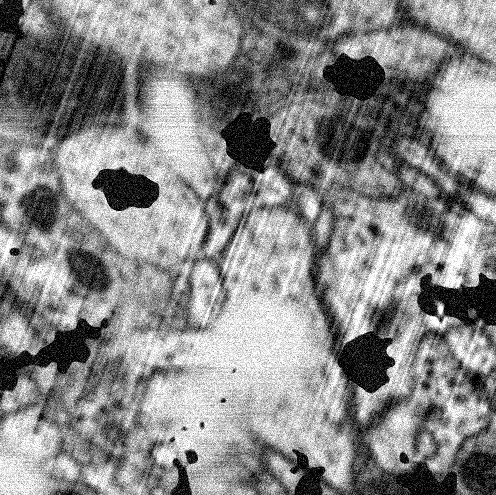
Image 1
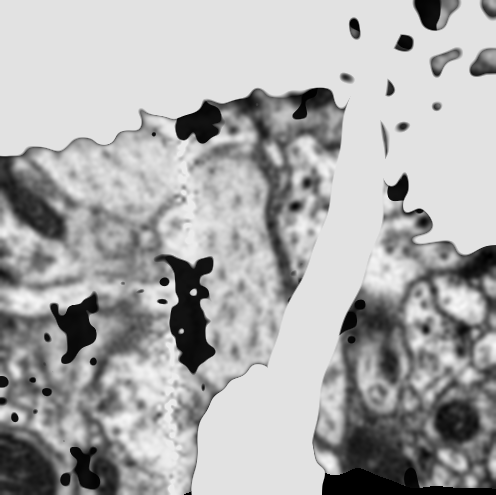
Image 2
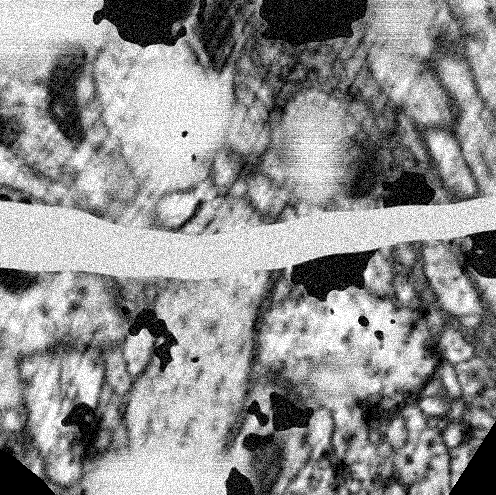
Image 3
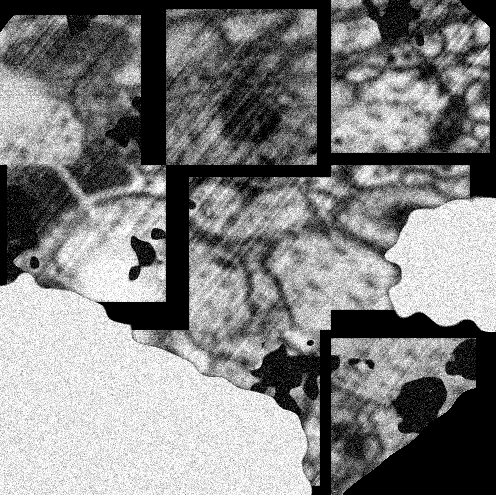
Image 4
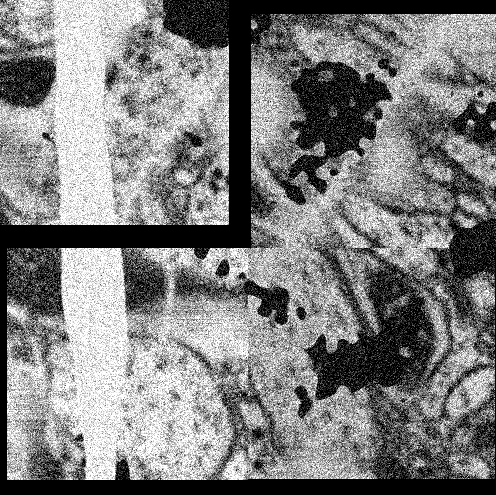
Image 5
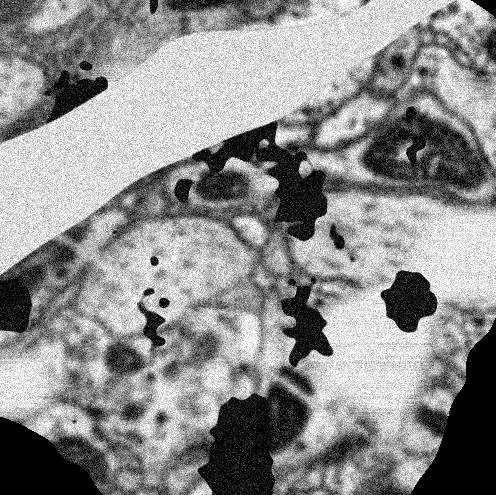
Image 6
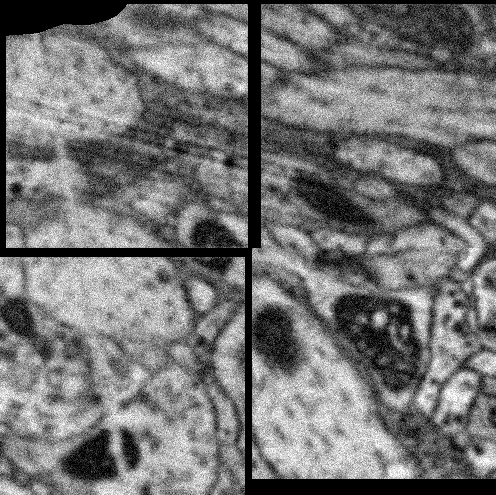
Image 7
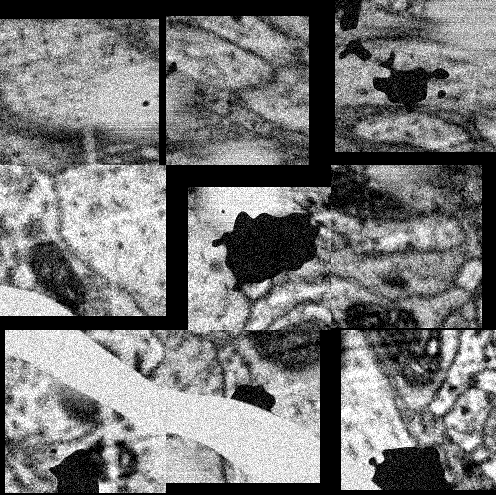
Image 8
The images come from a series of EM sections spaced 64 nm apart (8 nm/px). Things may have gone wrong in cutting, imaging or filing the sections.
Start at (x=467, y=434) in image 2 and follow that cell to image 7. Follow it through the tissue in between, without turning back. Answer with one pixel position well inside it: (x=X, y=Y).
(x=494, y=418)

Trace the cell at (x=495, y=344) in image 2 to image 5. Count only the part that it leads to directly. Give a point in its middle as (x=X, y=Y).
(x=474, y=392)

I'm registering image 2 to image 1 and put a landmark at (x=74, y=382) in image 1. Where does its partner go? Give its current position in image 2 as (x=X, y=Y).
(x=30, y=329)

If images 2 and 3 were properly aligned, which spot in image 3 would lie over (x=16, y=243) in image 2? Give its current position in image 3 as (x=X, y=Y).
(x=34, y=126)

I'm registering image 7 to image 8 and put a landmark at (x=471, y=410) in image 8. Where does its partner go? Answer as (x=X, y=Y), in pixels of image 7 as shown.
(x=454, y=395)

